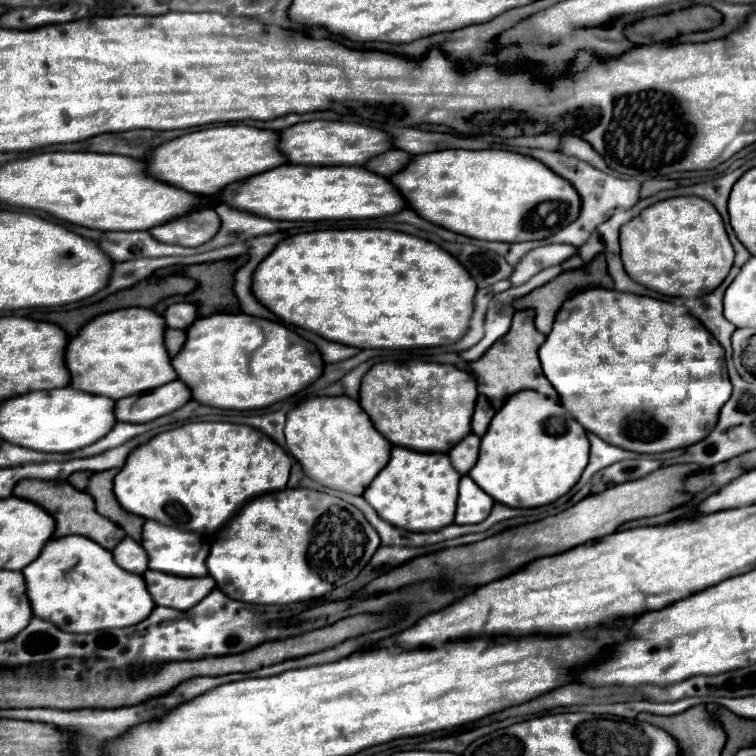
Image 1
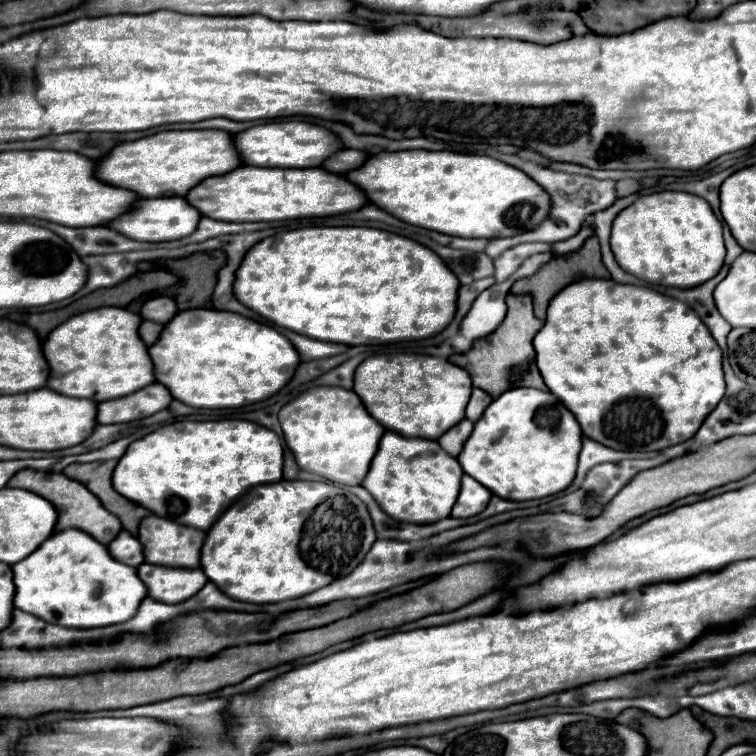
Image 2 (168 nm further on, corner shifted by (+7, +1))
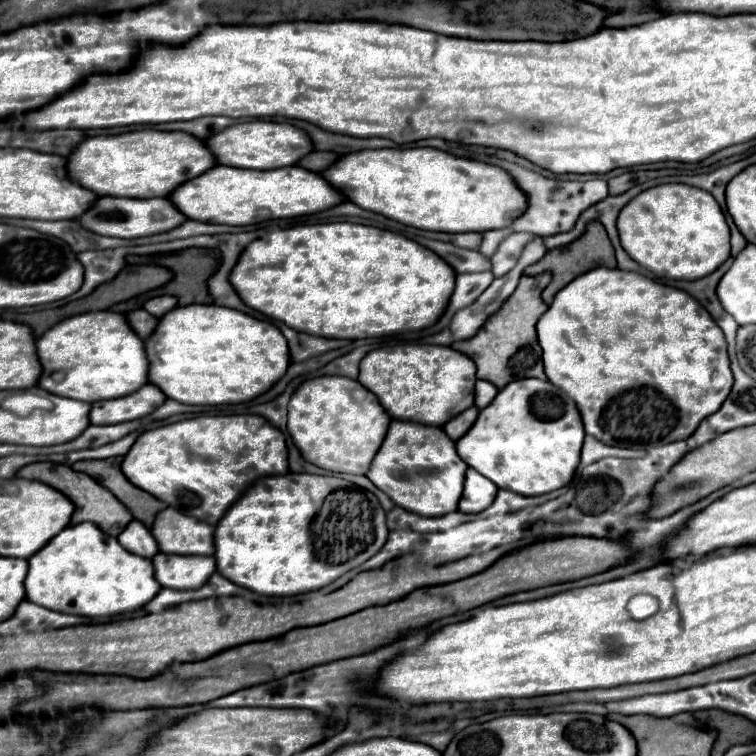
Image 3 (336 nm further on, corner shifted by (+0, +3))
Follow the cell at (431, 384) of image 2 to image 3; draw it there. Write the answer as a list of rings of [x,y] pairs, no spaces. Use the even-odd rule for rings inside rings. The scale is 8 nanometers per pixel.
[[[400,344],[368,352],[360,362],[358,382],[378,396],[392,418],[444,426],[460,412],[474,406],[476,366],[466,354],[450,346]],[[396,376],[400,376],[400,380],[396,380]]]

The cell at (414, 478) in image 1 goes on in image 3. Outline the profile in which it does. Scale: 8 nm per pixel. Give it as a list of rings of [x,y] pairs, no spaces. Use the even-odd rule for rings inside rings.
[[[390,422],[384,444],[372,460],[368,478],[404,510],[424,516],[440,516],[458,508],[466,464],[458,458],[454,442],[438,426],[416,426],[414,422]]]

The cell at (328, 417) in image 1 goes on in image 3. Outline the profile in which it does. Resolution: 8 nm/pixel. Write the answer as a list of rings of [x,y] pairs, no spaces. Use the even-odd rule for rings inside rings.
[[[320,376],[314,380],[306,380],[296,388],[288,402],[288,434],[292,436],[294,444],[308,462],[332,472],[366,474],[372,464],[372,458],[382,446],[390,420],[392,418],[380,406],[378,398],[370,390],[360,386],[358,380],[346,376]]]

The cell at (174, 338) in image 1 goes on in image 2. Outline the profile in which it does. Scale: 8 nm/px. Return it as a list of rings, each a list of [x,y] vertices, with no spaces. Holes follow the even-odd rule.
[[[145,320],[143,324],[141,324],[141,328],[139,328],[139,334],[141,334],[141,340],[147,344],[147,346],[153,346],[157,340],[159,340],[159,334],[161,334],[161,324],[157,324],[157,322],[149,322],[149,320]]]

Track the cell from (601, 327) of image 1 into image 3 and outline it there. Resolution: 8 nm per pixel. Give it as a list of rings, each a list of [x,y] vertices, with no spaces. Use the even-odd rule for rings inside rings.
[[[598,266],[590,272],[580,274],[554,296],[554,302],[550,304],[550,308],[540,316],[540,322],[536,324],[536,332],[538,332],[538,342],[542,346],[542,360],[544,360],[544,370],[548,380],[560,390],[564,390],[576,402],[582,414],[586,434],[598,438],[600,442],[608,442],[608,446],[624,446],[624,448],[652,446],[652,444],[660,446],[660,444],[670,444],[676,440],[686,440],[706,416],[720,410],[722,402],[726,400],[734,384],[724,334],[716,326],[708,310],[704,310],[704,306],[698,300],[694,300],[688,292],[672,288],[672,286],[664,286],[638,272],[624,272],[618,268],[610,270],[610,268]]]

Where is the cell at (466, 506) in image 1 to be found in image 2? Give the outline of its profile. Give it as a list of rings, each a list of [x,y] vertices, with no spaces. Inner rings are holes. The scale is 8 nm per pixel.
[[[465,474],[461,478],[461,492],[453,506],[451,516],[453,518],[477,516],[479,512],[485,510],[485,504],[489,504],[489,498],[491,498],[491,492],[487,488],[483,488],[477,480],[473,480],[471,476]]]

